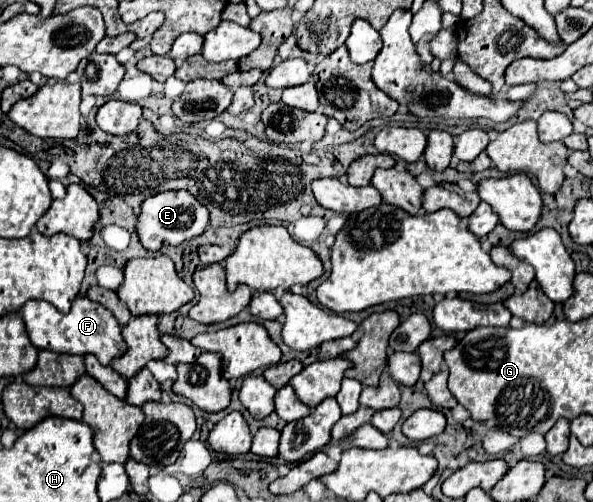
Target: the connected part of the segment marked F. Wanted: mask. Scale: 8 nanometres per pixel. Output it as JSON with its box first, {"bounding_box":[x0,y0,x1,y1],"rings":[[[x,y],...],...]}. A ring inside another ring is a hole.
{"bounding_box":[21,296,127,364],"rings":[[[77,296],[71,304],[69,314],[61,314],[59,310],[51,308],[51,304],[43,304],[43,300],[27,300],[21,308],[21,318],[27,328],[27,336],[31,338],[31,344],[35,348],[45,348],[53,352],[67,352],[67,354],[95,354],[101,364],[111,364],[113,358],[121,356],[127,346],[121,338],[121,326],[103,308],[103,304],[95,304],[87,296]]]}

